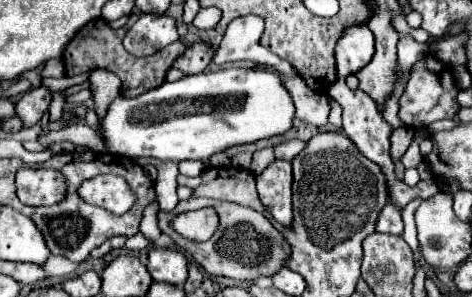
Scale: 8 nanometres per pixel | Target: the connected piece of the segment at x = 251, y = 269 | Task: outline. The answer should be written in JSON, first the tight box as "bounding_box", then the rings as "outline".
{"bounding_box":[157,197,291,281],"outline":[[[189,197],[187,201],[179,201],[173,211],[187,211],[187,209],[201,209],[201,207],[213,207],[219,215],[219,227],[213,233],[213,237],[205,243],[195,243],[189,239],[183,239],[181,235],[173,233],[169,227],[171,211],[159,211],[157,221],[161,233],[169,235],[183,251],[187,251],[209,275],[215,277],[231,277],[235,281],[255,281],[259,277],[273,277],[285,263],[289,261],[291,245],[285,243],[285,237],[271,225],[271,221],[257,213],[255,209],[229,203],[229,201],[213,201],[203,197]]]}

